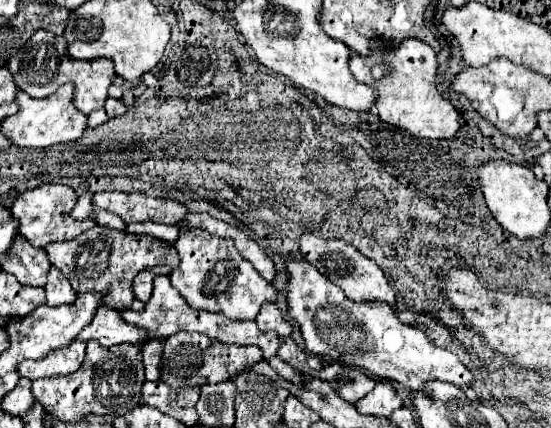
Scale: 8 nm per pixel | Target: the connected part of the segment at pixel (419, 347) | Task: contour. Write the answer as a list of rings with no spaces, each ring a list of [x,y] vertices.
[[[284,259],[290,275],[288,307],[294,321],[298,321],[306,351],[314,355],[328,355],[344,365],[354,365],[366,373],[396,381],[412,391],[424,391],[428,381],[452,383],[460,389],[470,387],[476,377],[460,359],[444,347],[434,345],[416,329],[402,325],[396,311],[380,301],[354,303],[334,283],[330,283],[308,261]]]

